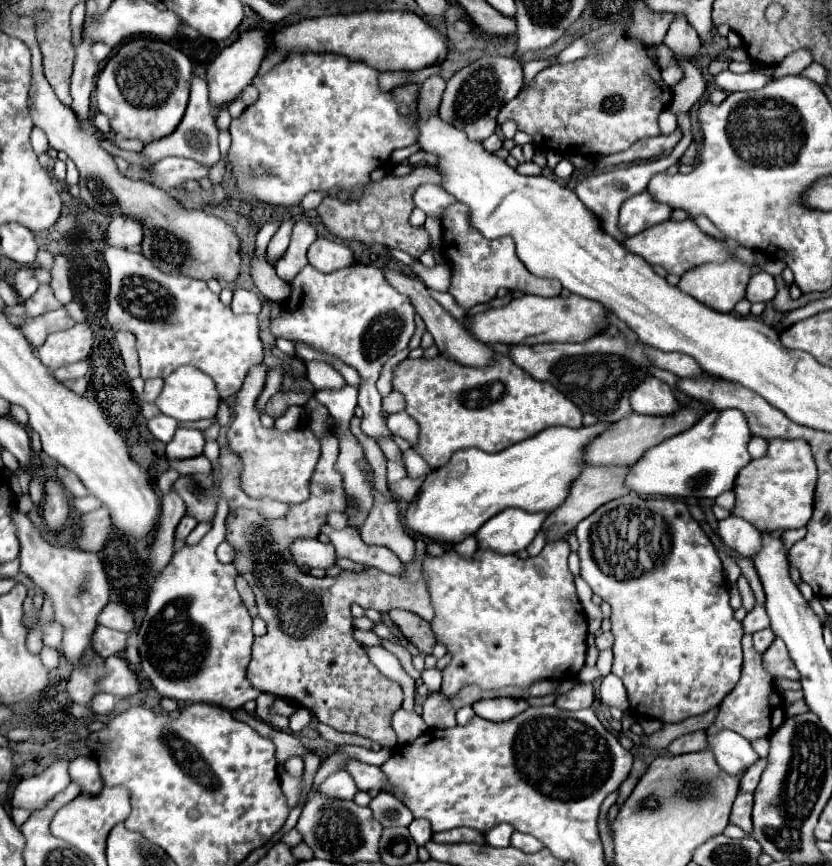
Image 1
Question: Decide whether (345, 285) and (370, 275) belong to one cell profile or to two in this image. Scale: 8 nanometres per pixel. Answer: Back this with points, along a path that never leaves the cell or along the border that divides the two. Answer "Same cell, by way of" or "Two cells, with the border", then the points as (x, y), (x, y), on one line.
Same cell, by way of (369, 274)

